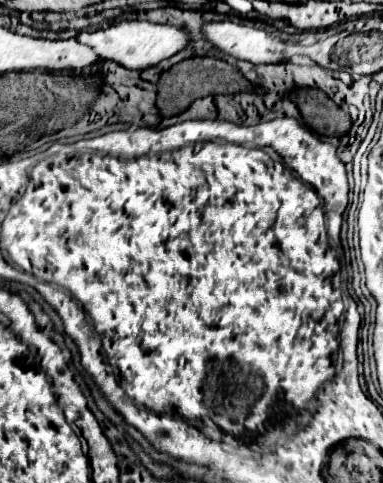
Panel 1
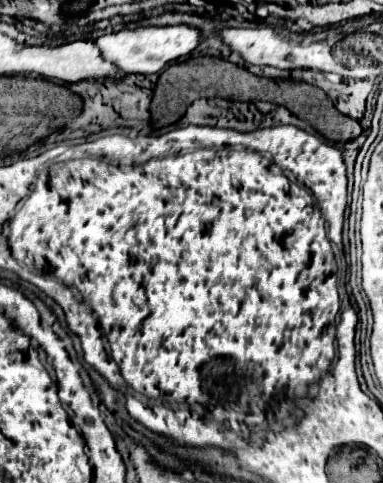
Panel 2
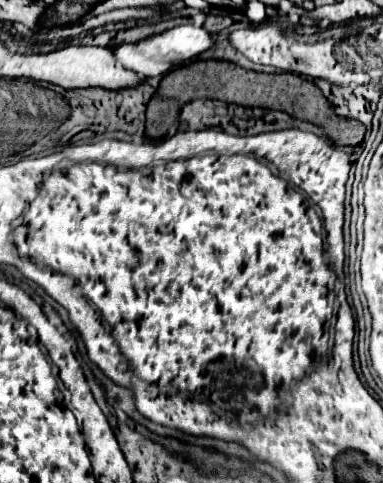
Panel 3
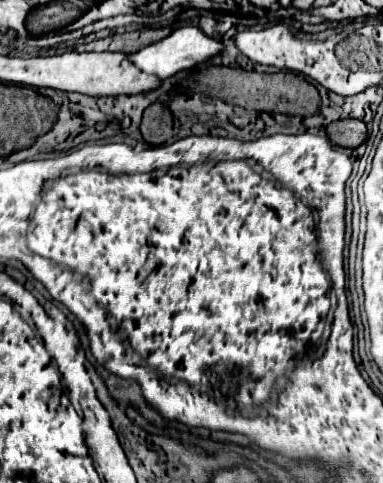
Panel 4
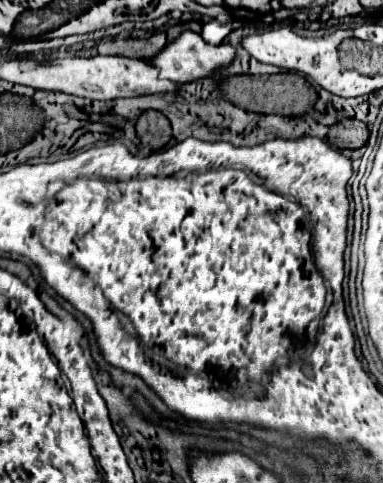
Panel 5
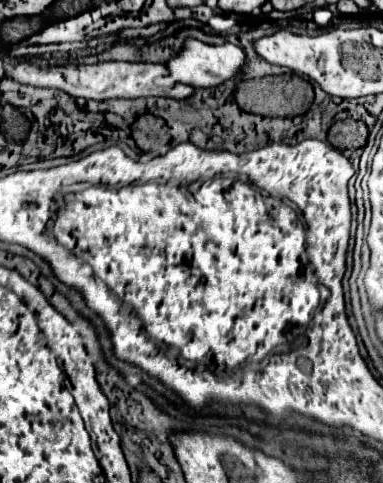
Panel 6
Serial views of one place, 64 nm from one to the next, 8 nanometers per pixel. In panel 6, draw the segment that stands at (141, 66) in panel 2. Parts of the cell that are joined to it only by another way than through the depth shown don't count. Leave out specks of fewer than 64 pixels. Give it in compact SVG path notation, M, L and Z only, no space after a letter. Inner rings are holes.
M186 38L180 52L174 54L174 58L170 58L166 62L168 75L156 78L156 84L158 86L174 86L175 83L180 83L194 86L194 88L196 86L202 86L202 88L216 86L216 84L222 84L224 80L228 80L230 76L234 76L240 70L240 66L244 64L244 60L246 60L244 52L234 44L210 46L210 44L204 44L196 38Z

